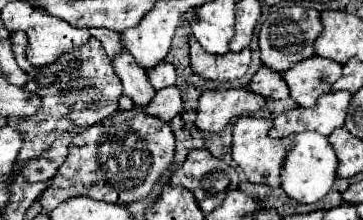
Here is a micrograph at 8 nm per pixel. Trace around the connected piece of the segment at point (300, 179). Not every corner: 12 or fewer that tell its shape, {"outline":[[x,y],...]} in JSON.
{"outline":[[318,132],[296,134],[280,186],[314,204],[330,192],[338,158]]}

